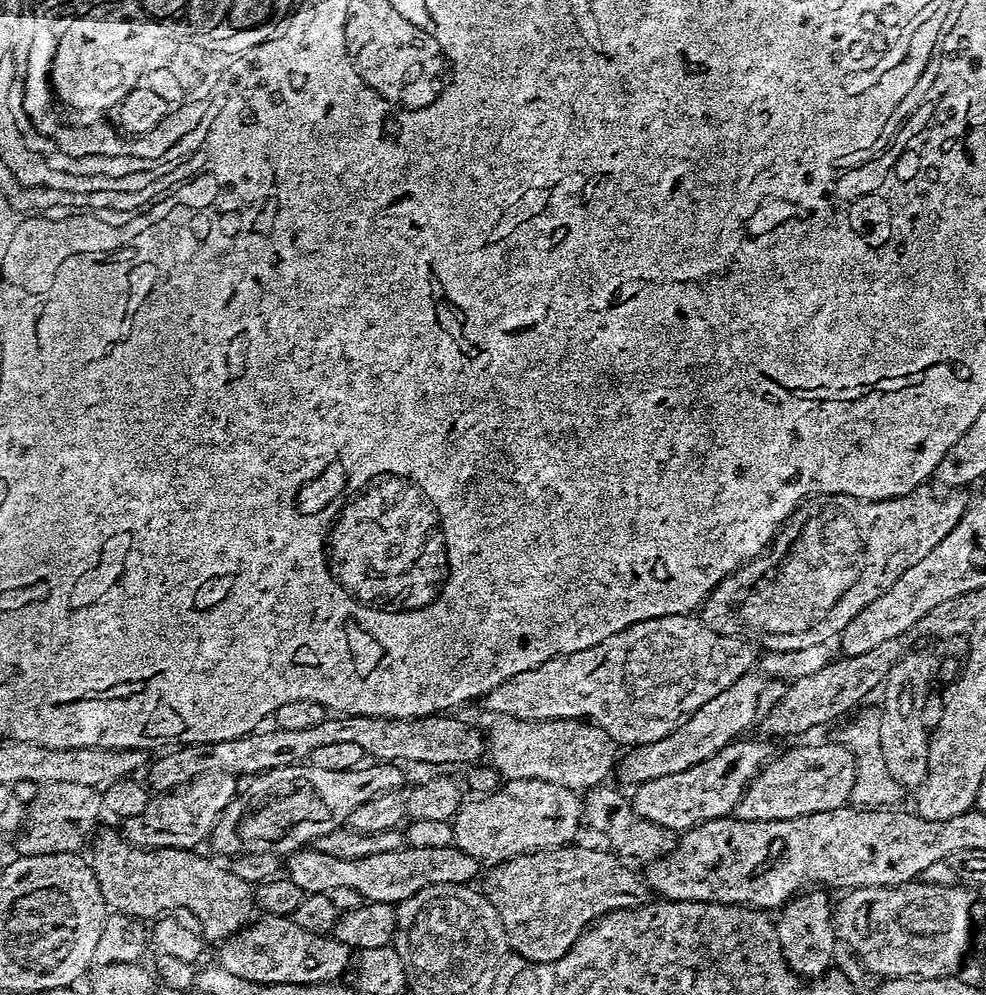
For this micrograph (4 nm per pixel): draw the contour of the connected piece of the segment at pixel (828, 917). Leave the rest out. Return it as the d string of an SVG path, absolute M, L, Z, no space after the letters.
M804 890L784 905L778 916L776 933L784 945L784 957L789 968L801 978L824 975L833 967L832 955L836 952L838 937L834 923L834 904L828 901L824 890Z

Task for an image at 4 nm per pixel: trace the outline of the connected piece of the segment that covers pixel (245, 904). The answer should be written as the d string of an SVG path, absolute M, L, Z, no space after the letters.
M102 832L95 837L96 853L91 854L90 863L96 872L105 905L109 909L137 918L156 918L173 908L185 908L196 917L201 926L203 939L208 942L224 940L253 919L254 888L249 881L240 877L239 871L232 869L231 872L230 869L223 868L222 865L215 864L196 852L187 852L188 848L184 846L137 847L120 832Z

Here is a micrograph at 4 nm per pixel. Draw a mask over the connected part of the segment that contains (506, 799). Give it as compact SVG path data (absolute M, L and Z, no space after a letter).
M529 776L525 780L504 780L495 792L472 799L461 804L460 811L451 821L452 838L455 847L461 848L463 852L481 862L499 862L524 856L528 852L571 845L575 841L572 839L575 838L576 831L580 828L580 820L582 824L582 800L573 789L558 786L554 782L535 780Z

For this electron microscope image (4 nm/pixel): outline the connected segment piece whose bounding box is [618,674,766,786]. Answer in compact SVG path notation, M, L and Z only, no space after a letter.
M749 674L738 678L734 686L726 686L722 694L710 698L706 706L699 708L693 716L685 716L680 724L666 738L658 738L649 744L637 744L629 747L628 752L619 757L619 783L639 786L642 782L650 782L650 778L663 778L665 774L678 774L678 770L690 770L690 766L698 766L706 758L718 754L733 740L743 737L744 732L761 715L760 695L764 692L765 677L760 674Z

